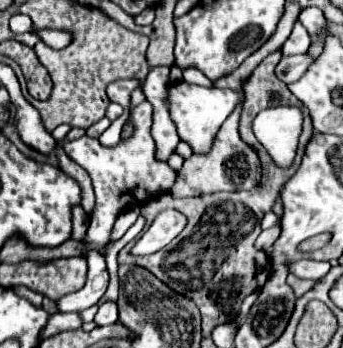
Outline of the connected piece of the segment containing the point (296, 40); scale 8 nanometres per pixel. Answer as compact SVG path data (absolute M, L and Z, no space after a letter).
M297 21L295 27L293 27L293 33L291 33L289 39L285 41L285 45L281 47L283 57L285 57L285 55L295 55L295 53L297 53L297 55L305 53L305 51L309 49L309 43L311 43L311 37L309 37L307 29Z

